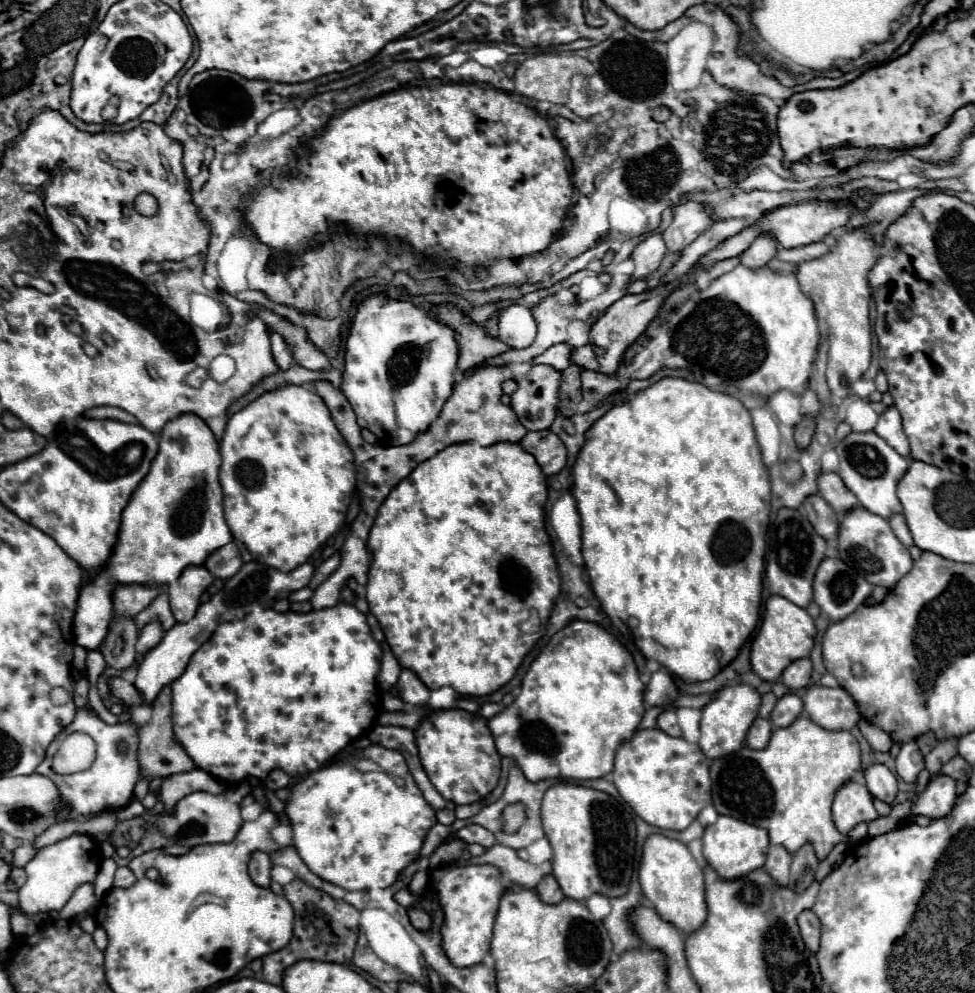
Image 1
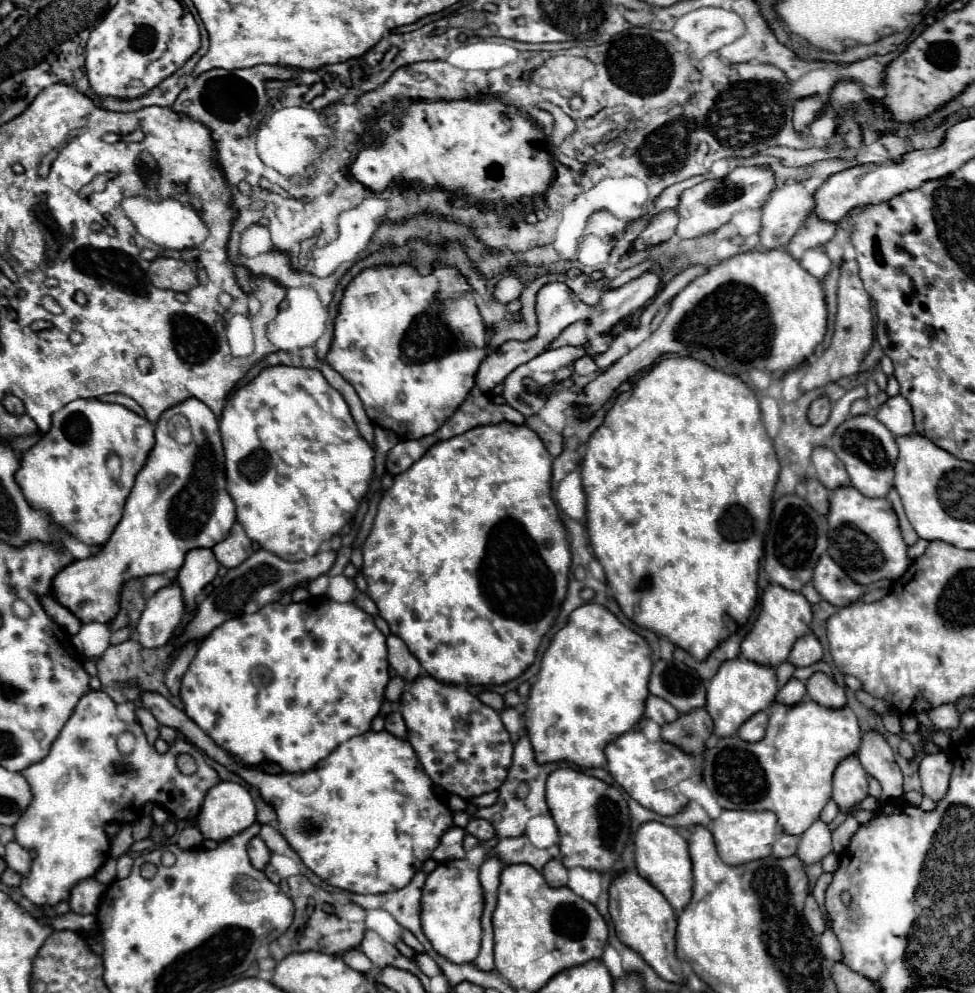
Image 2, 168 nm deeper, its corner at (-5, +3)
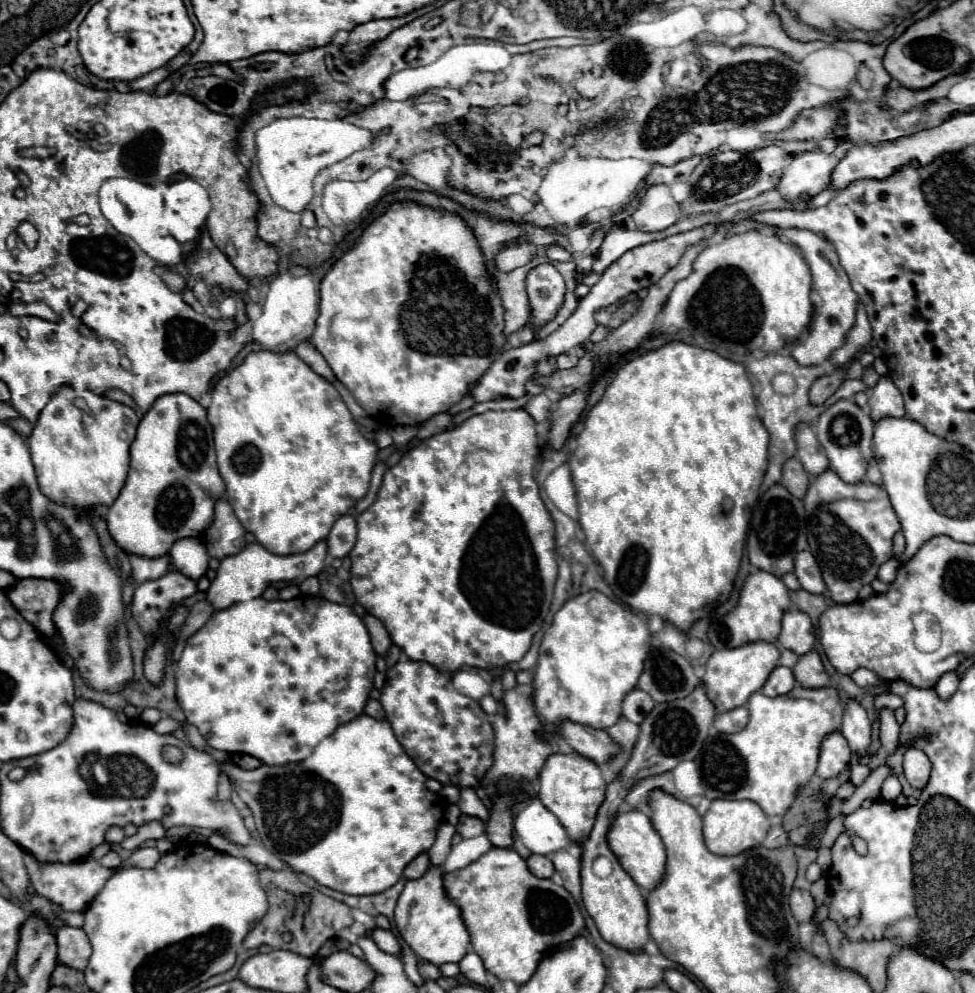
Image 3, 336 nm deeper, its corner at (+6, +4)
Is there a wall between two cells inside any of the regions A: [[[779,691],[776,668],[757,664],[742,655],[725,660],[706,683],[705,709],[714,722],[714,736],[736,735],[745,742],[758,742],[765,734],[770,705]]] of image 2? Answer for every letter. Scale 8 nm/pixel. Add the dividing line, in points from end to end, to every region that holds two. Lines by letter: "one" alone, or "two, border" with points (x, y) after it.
A: two, border (768, 710), (753, 713), (736, 730), (736, 734)

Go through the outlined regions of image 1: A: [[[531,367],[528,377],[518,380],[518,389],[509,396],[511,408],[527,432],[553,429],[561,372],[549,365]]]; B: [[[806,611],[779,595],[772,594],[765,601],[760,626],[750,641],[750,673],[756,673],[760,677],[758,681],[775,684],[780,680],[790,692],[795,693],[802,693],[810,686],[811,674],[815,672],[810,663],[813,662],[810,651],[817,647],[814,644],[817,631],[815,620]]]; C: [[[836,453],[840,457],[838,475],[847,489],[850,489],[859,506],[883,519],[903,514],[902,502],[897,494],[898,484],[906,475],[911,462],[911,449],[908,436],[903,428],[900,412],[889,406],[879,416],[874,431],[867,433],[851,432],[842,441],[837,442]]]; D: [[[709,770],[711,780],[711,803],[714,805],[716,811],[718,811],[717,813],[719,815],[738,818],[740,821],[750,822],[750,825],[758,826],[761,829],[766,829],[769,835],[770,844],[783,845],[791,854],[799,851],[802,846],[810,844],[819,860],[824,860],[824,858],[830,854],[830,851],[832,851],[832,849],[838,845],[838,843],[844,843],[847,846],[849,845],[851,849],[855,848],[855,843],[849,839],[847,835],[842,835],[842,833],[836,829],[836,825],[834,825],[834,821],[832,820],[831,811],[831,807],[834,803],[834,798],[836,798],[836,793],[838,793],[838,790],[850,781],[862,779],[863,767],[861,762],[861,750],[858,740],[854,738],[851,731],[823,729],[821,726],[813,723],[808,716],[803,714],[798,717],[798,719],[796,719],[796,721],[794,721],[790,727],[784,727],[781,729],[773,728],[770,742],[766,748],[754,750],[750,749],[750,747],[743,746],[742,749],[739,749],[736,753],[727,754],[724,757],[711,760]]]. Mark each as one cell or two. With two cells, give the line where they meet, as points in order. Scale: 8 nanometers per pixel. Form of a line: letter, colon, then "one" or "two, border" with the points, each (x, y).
A: one
B: two, border (811, 658), (805, 657), (793, 660), (781, 673), (780, 680)
C: two, border (873, 432), (878, 434), (900, 454), (910, 459)
D: one

